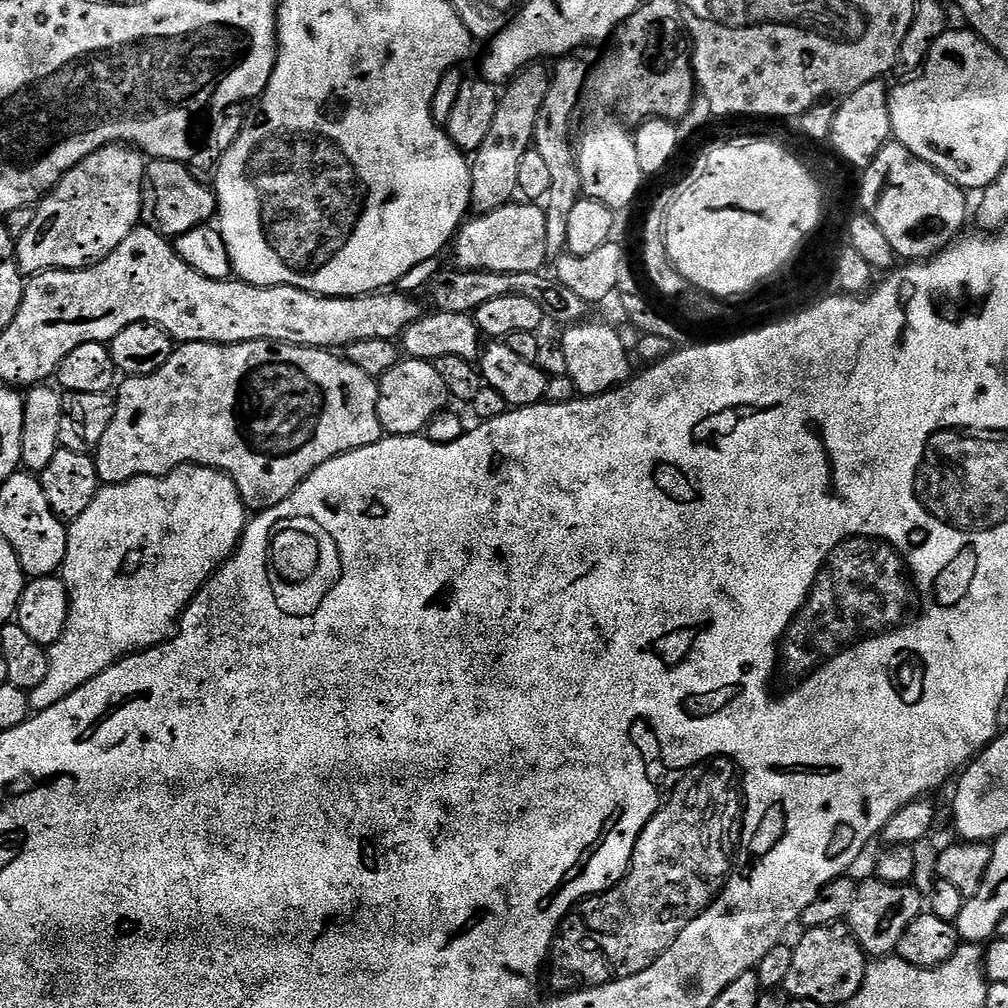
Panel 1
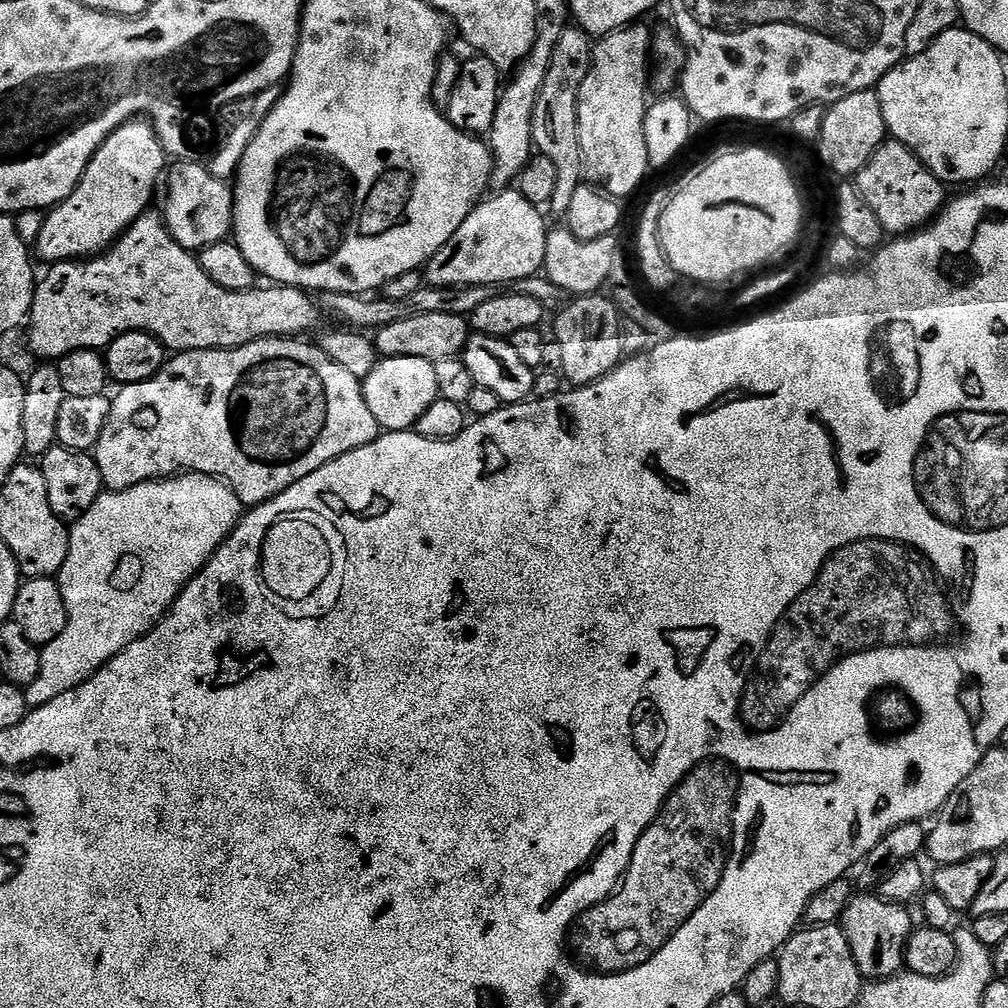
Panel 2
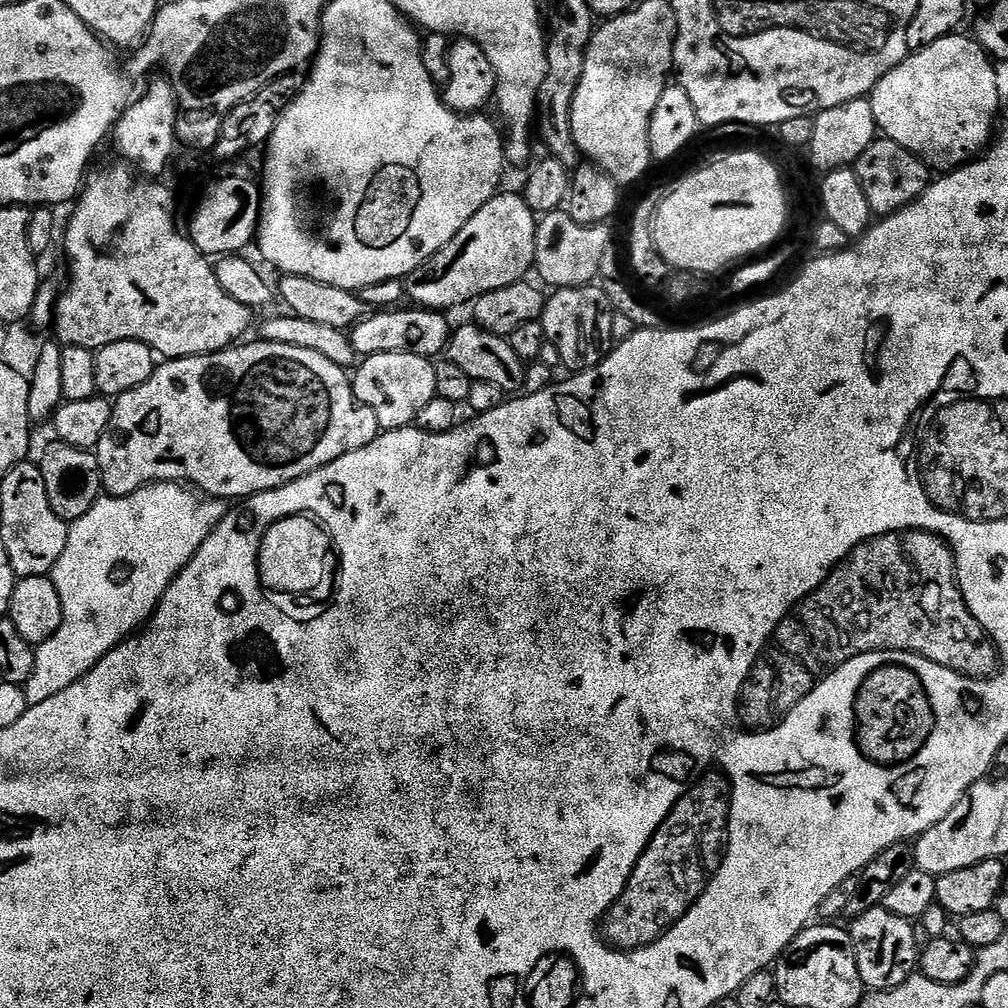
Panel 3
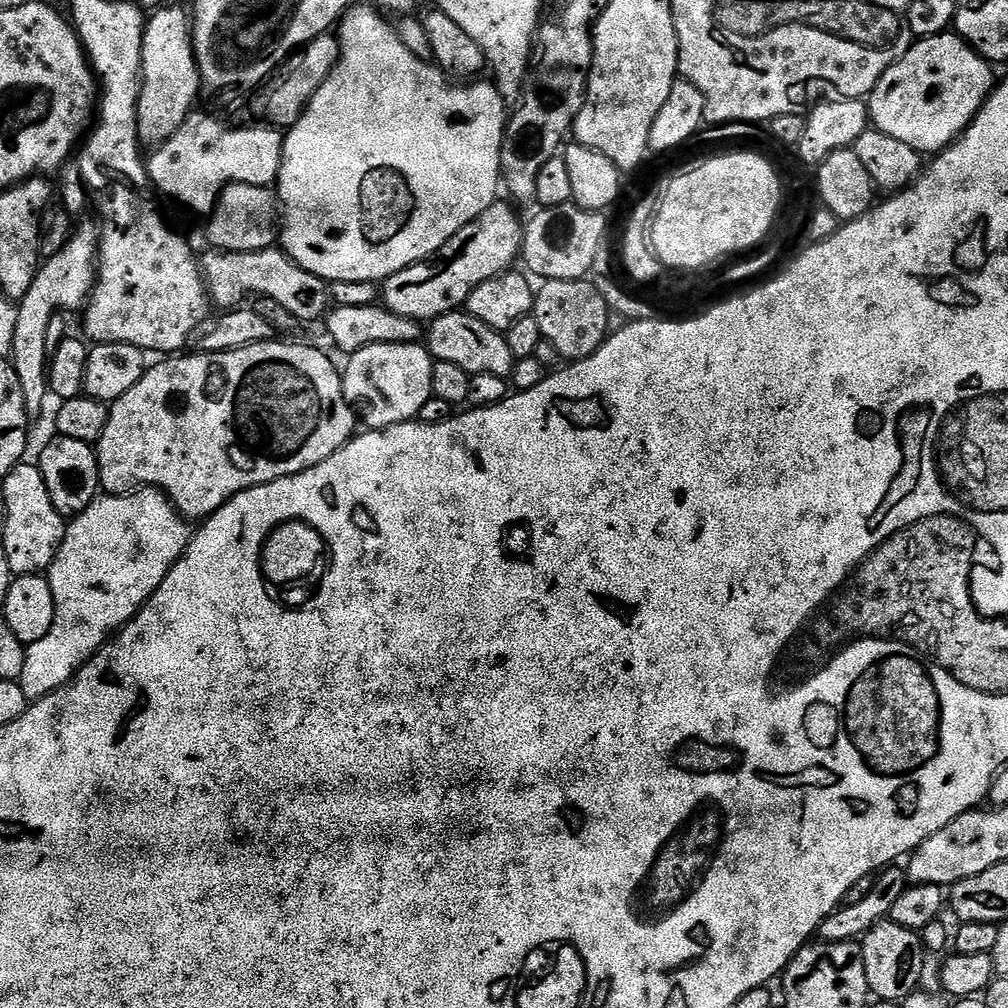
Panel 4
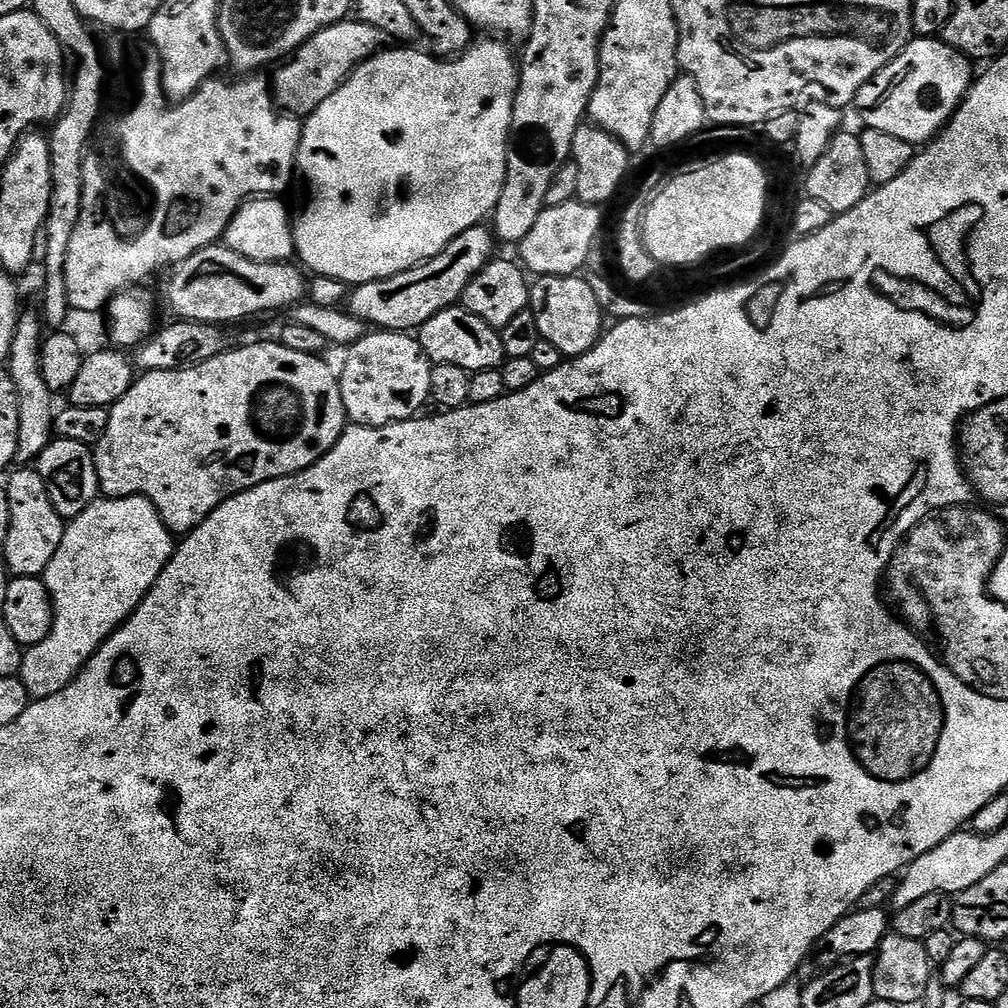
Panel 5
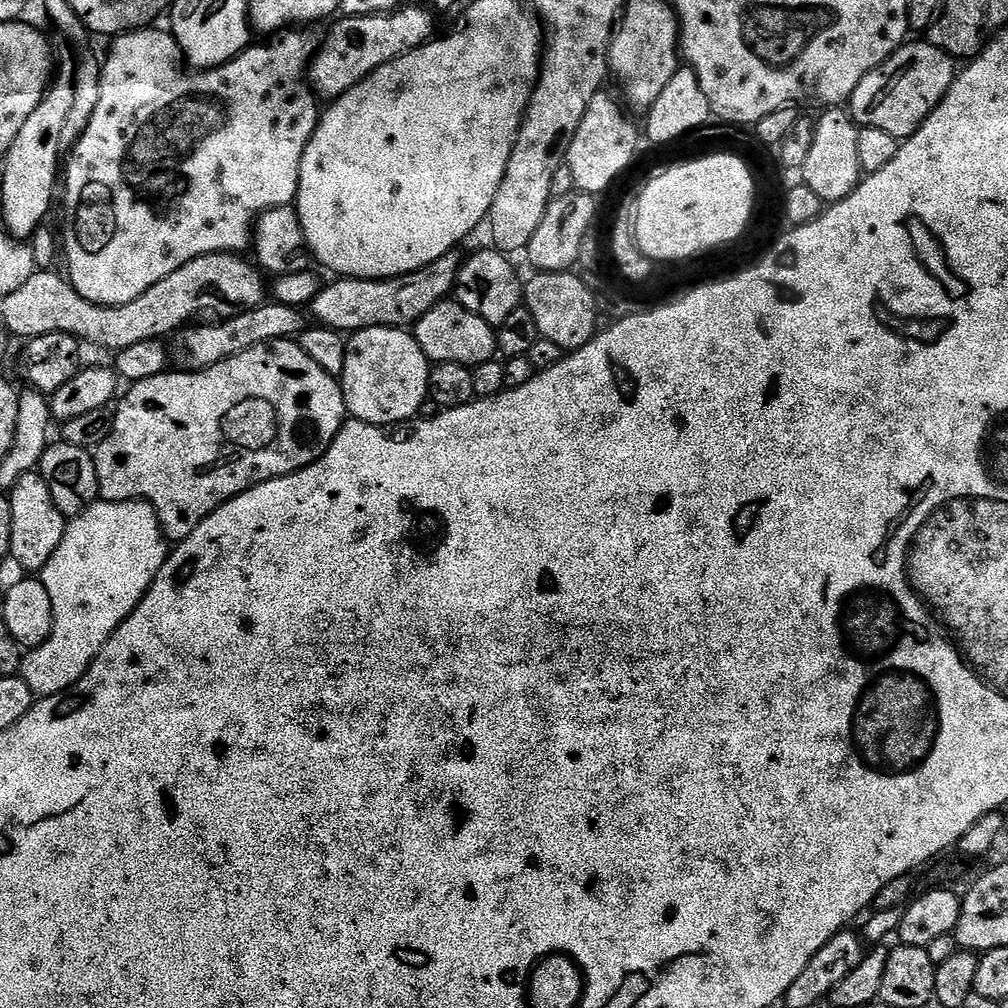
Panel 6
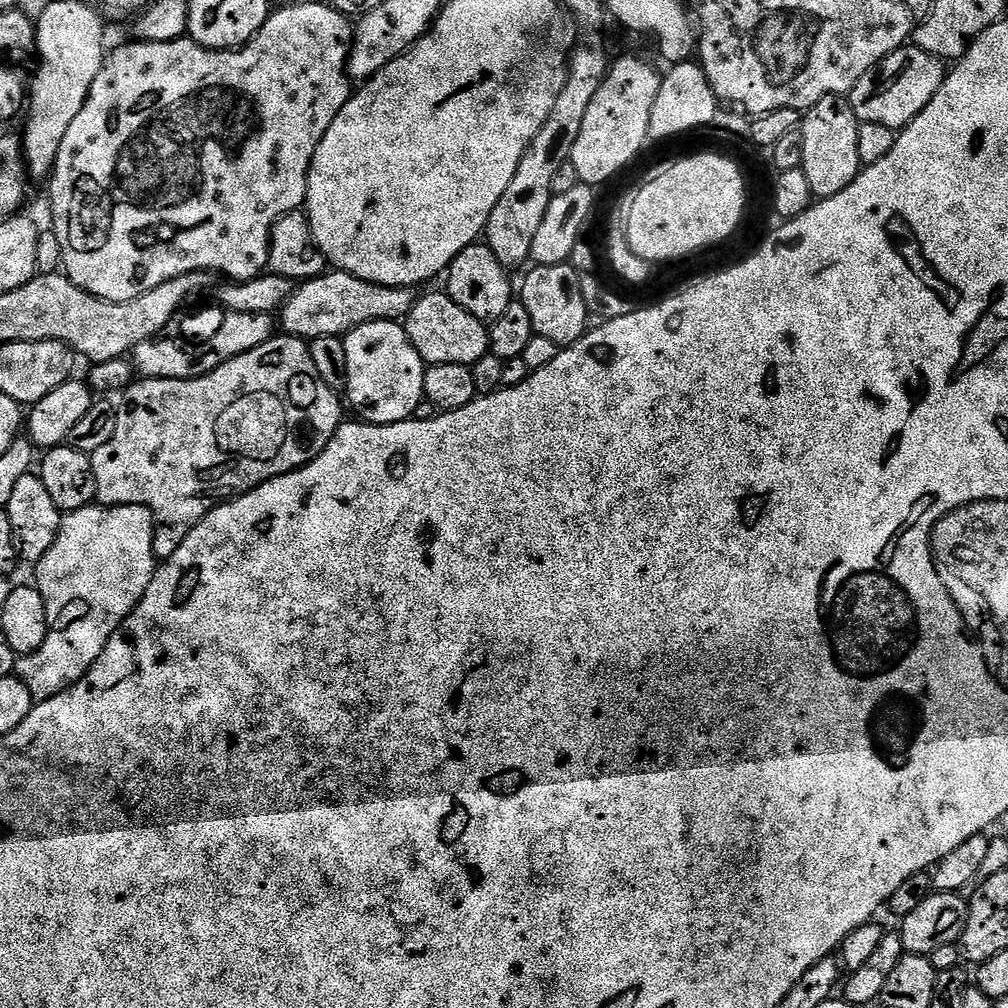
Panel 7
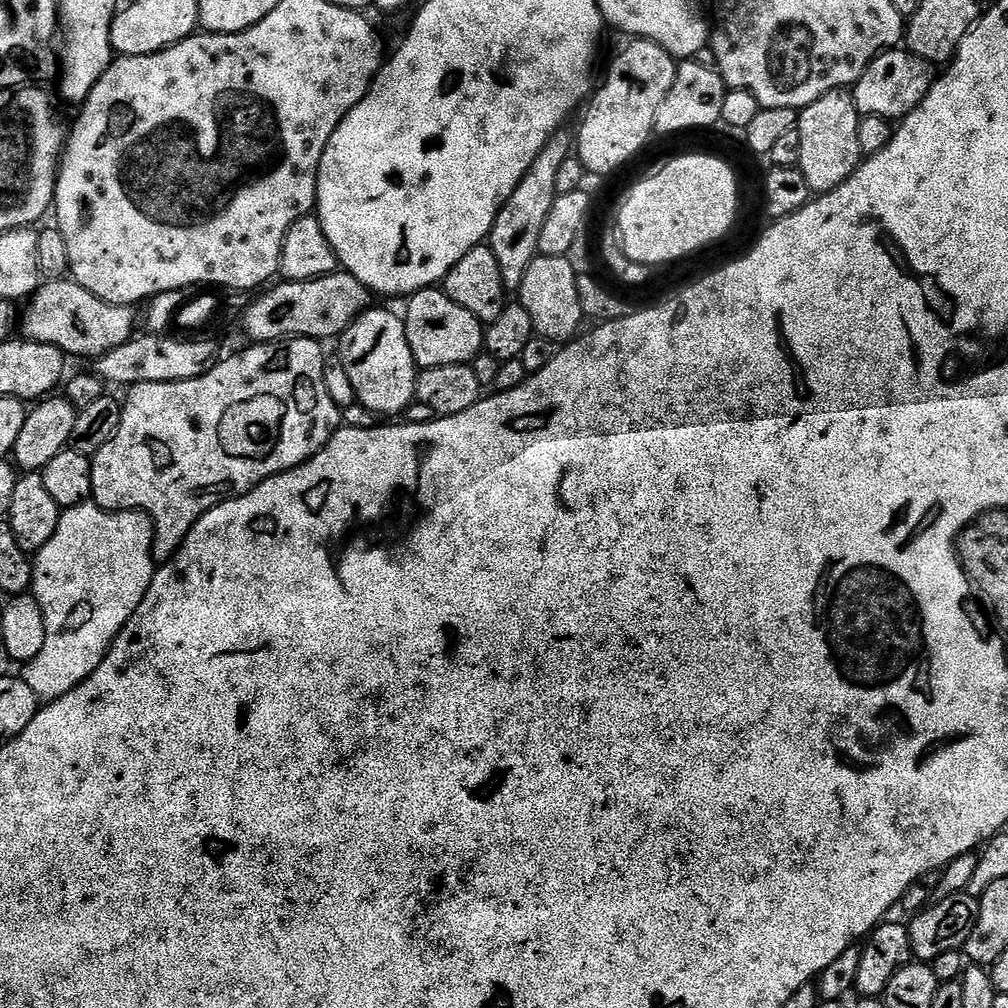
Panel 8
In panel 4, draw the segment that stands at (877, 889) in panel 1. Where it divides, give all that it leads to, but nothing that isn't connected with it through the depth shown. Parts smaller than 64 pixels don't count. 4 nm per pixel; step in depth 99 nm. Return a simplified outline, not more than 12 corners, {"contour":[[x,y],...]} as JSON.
{"contour":[[882,920],[860,949],[868,991],[903,1002],[921,987],[918,932]]}

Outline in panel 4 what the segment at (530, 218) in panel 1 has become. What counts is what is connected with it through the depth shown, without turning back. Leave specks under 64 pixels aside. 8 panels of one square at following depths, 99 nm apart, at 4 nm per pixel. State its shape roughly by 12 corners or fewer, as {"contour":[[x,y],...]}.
{"contour":[[497,202],[427,260],[382,304],[431,322],[519,261],[524,224]]}

